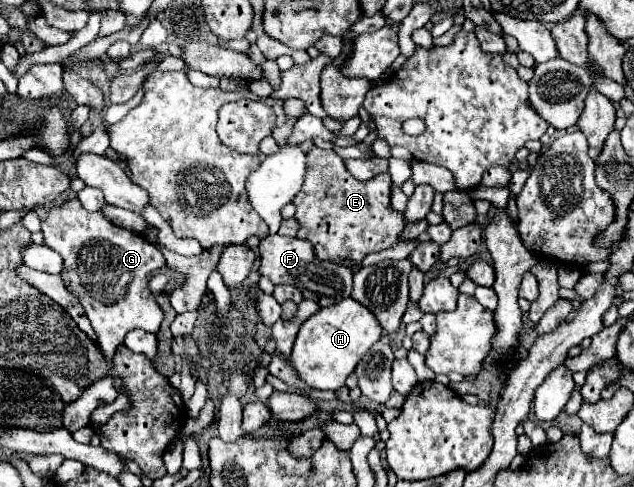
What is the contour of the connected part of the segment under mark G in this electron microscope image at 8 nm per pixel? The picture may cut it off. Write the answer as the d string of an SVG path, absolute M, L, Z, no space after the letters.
M77 197L65 199L47 209L43 235L45 245L63 257L65 267L61 277L65 281L65 287L83 305L97 333L99 349L107 361L111 361L127 331L159 331L163 311L149 289L149 275L159 267L165 267L165 257L153 243L135 231L113 225L101 211L87 211Z

